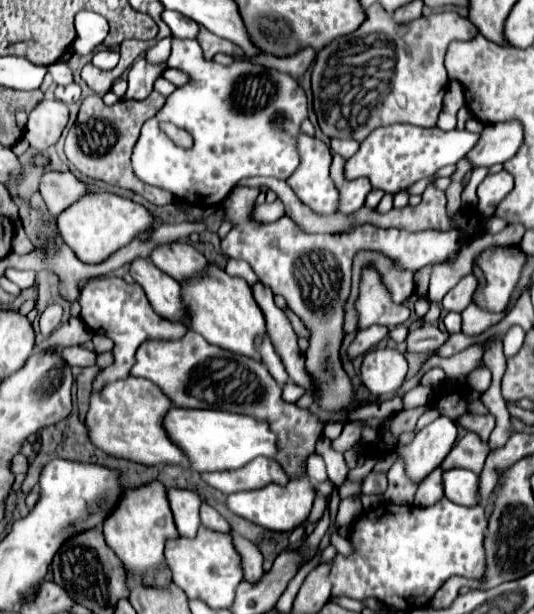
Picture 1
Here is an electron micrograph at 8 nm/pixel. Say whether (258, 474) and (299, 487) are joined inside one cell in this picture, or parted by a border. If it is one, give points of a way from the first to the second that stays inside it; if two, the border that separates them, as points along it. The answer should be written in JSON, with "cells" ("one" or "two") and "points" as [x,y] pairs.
{"cells":"two","points":[[226,495],[234,494],[235,492],[240,491],[258,490],[264,488],[267,484],[272,483],[284,486],[292,480],[292,477]]}

